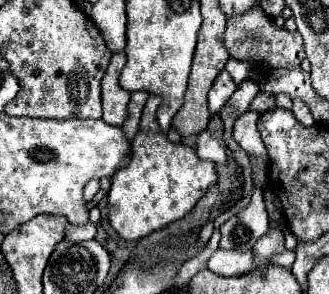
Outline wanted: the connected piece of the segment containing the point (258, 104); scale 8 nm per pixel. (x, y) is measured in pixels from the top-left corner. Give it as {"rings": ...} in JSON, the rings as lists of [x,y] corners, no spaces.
{"rings":[[[260,91],[250,104],[249,110],[262,114],[276,107],[274,95]]]}

